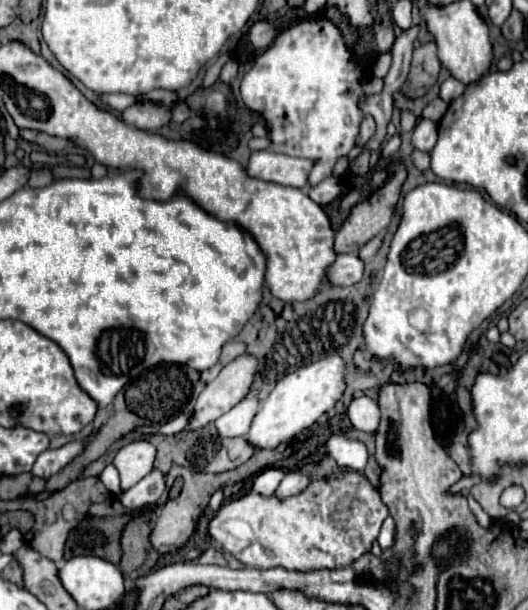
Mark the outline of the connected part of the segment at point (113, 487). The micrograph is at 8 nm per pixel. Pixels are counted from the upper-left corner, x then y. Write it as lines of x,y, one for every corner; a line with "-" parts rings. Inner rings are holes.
108,465
108,467
102,471
102,475
100,475
100,481
104,483
104,487
106,487
110,493
114,493
114,495
120,493
120,483
116,483
116,477
118,477
118,471
116,471
114,465

